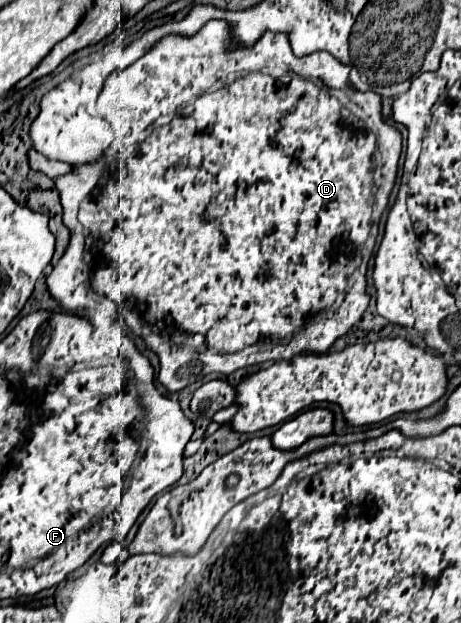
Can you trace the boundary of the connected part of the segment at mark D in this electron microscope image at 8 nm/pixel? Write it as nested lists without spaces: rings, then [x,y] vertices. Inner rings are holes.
[[[210,19],[196,35],[190,35],[190,37],[174,35],[174,33],[166,35],[160,41],[156,41],[136,63],[132,63],[130,67],[126,67],[122,71],[114,71],[106,79],[104,89],[98,97],[98,113],[110,121],[112,131],[116,135],[112,145],[98,159],[100,169],[96,169],[96,161],[84,163],[84,165],[74,165],[70,173],[54,179],[58,191],[60,191],[62,207],[64,207],[64,225],[70,229],[70,243],[68,243],[66,253],[58,261],[58,267],[46,277],[48,293],[58,303],[60,309],[64,307],[64,311],[80,311],[80,315],[84,315],[94,326],[94,335],[102,334],[105,329],[103,324],[99,324],[99,312],[96,314],[96,310],[88,306],[88,301],[98,301],[96,293],[114,301],[116,305],[128,305],[132,311],[136,311],[142,321],[140,337],[144,339],[146,347],[150,351],[154,351],[160,359],[158,381],[170,393],[180,391],[180,389],[204,379],[212,371],[230,375],[242,367],[250,367],[250,365],[264,363],[264,361],[290,359],[292,355],[300,355],[304,351],[326,353],[338,337],[346,335],[348,329],[362,319],[362,315],[370,303],[370,295],[366,291],[366,272],[373,251],[365,249],[362,262],[362,247],[370,235],[374,238],[378,236],[381,215],[388,208],[388,205],[374,203],[374,197],[372,197],[374,180],[376,193],[376,187],[382,177],[380,171],[384,171],[384,183],[390,183],[390,191],[392,191],[396,185],[396,177],[398,177],[398,159],[402,153],[402,133],[394,125],[388,125],[382,119],[382,97],[380,95],[373,91],[364,93],[364,91],[358,91],[352,87],[352,83],[349,83],[351,66],[340,63],[325,51],[315,52],[302,58],[292,55],[286,33],[266,31],[252,47],[236,45],[230,49],[230,45],[232,45],[232,25],[224,19]],[[316,77],[322,79],[324,85],[316,85],[312,81]],[[84,239],[86,239],[86,247],[84,247],[86,261],[82,261],[82,241]]]

